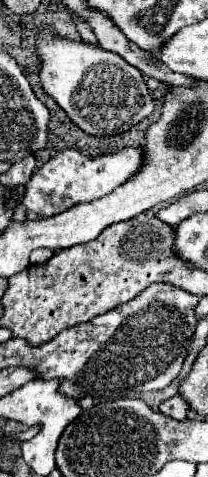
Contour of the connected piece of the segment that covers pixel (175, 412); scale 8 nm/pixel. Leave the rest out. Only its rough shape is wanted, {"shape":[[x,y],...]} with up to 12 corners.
{"shape":[[180,394],[160,404],[160,412],[174,418],[186,420],[188,406]]}

